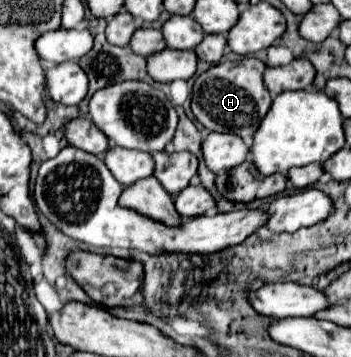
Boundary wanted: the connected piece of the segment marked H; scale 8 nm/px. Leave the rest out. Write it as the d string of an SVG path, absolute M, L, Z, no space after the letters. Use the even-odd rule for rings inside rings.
M243 57L239 61L223 61L201 73L193 85L191 111L195 119L209 131L235 133L249 145L261 119L267 115L273 99L263 83L265 63L257 57Z

